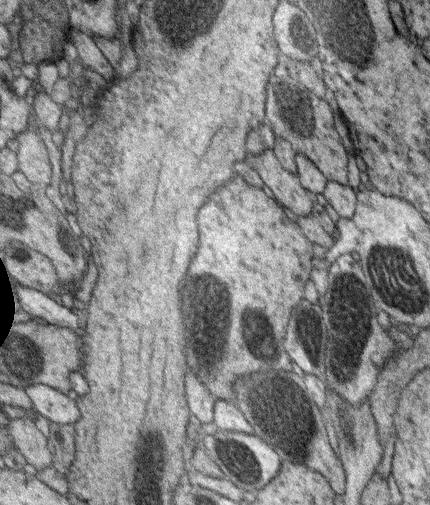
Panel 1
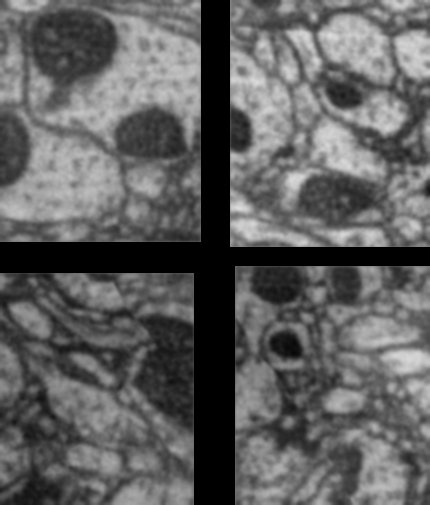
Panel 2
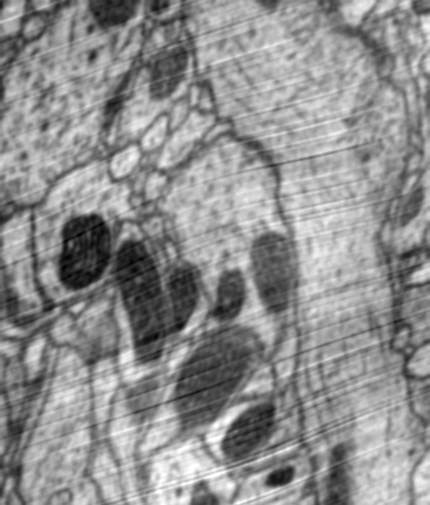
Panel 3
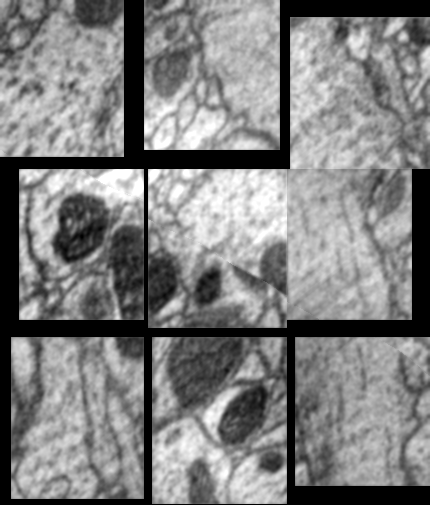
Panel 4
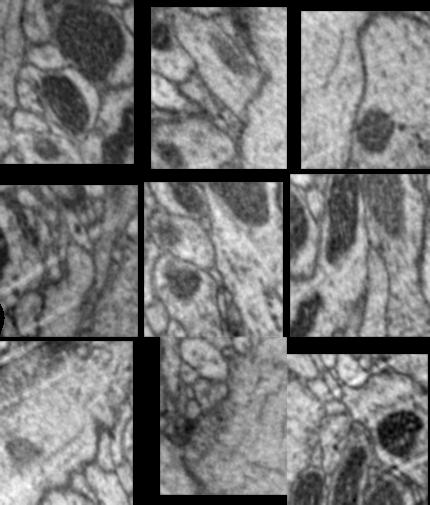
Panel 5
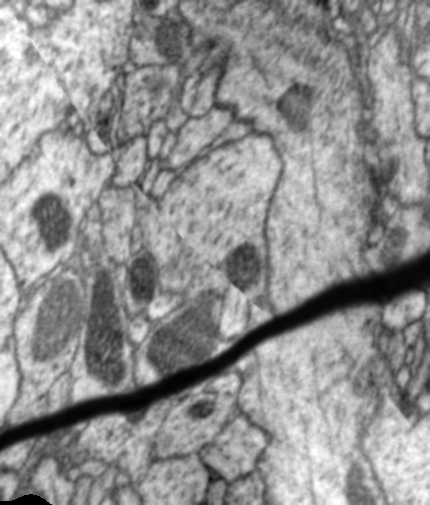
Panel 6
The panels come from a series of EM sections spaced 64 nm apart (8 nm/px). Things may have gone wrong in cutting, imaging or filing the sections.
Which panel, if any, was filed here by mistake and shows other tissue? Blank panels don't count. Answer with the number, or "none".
2

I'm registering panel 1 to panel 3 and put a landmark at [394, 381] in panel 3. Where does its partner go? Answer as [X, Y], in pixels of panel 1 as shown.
[92, 427]

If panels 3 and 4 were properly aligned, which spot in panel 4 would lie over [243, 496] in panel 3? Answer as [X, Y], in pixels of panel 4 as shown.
[242, 477]

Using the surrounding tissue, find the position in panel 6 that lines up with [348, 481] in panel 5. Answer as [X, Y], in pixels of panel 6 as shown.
[104, 276]

